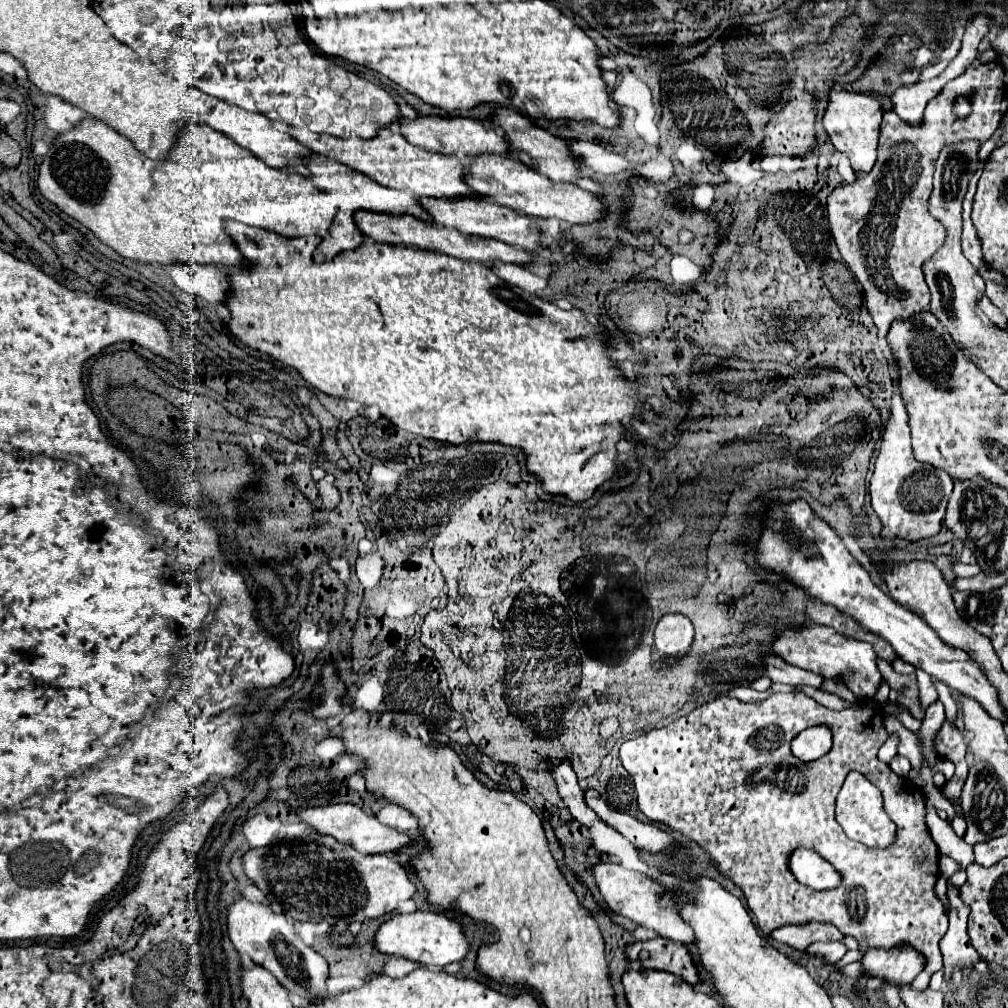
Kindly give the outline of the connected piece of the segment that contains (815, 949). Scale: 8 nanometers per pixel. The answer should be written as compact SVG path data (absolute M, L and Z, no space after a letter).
M837 941L837 943L813 943L807 949L807 953L811 953L811 955L823 955L829 963L831 961L837 963L847 953L847 947L841 941Z

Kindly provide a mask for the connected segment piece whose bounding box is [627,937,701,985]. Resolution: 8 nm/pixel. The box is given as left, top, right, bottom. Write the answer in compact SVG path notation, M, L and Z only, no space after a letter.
M659 937L653 941L645 941L645 943L637 941L633 945L627 945L627 955L633 961L645 963L645 969L669 971L673 975L683 977L691 985L701 983L697 965L693 963L693 957L687 945L679 945L671 939Z

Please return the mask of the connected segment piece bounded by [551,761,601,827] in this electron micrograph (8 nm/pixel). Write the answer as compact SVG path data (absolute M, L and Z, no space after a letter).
M563 761L559 767L551 767L551 775L557 783L557 789L559 789L559 795L563 797L569 813L585 827L591 827L595 821L601 821L595 811L591 811L585 803L585 795L583 795L583 789L577 781L577 775L575 771L571 769L571 765L567 761Z

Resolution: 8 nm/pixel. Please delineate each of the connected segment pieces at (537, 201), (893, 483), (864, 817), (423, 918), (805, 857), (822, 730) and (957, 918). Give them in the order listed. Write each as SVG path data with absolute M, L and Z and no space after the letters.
M479 155L469 159L467 167L467 185L487 197L487 201L495 201L503 207L509 207L521 215L537 217L537 219L561 219L571 225L581 223L597 223L607 217L607 207L599 201L597 195L579 189L577 185L569 183L553 183L545 175L539 175L519 159L509 157L497 157L497 155Z
M889 357L889 367L893 369L893 399L891 413L883 427L883 441L879 447L879 455L875 461L875 471L869 481L871 507L879 515L883 529L883 539L903 539L903 541L919 541L933 537L941 531L941 523L945 519L947 501L953 491L953 481L947 471L935 471L935 467L927 463L919 463L911 449L911 431L907 409L903 407L903 399L899 395L899 369L895 365L895 357Z
M851 771L837 797L837 823L843 827L849 839L867 847L887 847L895 841L895 823L883 811L883 797L879 789L865 779L859 771Z
M415 911L409 915L393 915L379 927L375 935L375 949L379 949L381 953L411 959L429 969L439 969L449 963L463 961L469 953L469 947L471 941L467 939L463 925L457 919L437 911Z
M795 849L789 859L795 879L811 889L833 889L841 883L841 875L821 855L809 849Z
M825 725L819 727L809 727L805 731L801 731L793 741L791 741L791 751L793 755L803 761L815 761L819 759L823 753L827 753L831 749L831 731Z
M947 881L947 899L949 899L949 929L941 939L941 953L945 959L945 975L951 977L957 969L971 969L979 955L971 947L969 935L967 935L967 917L969 907L959 899L959 887L955 887L951 881Z

